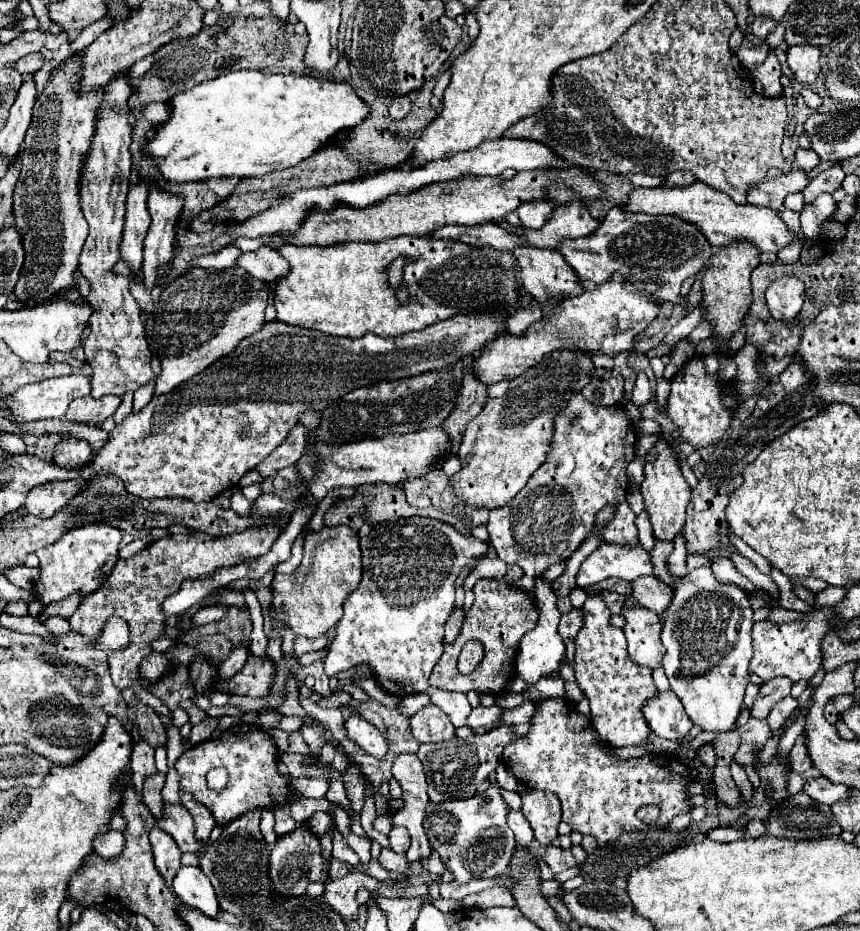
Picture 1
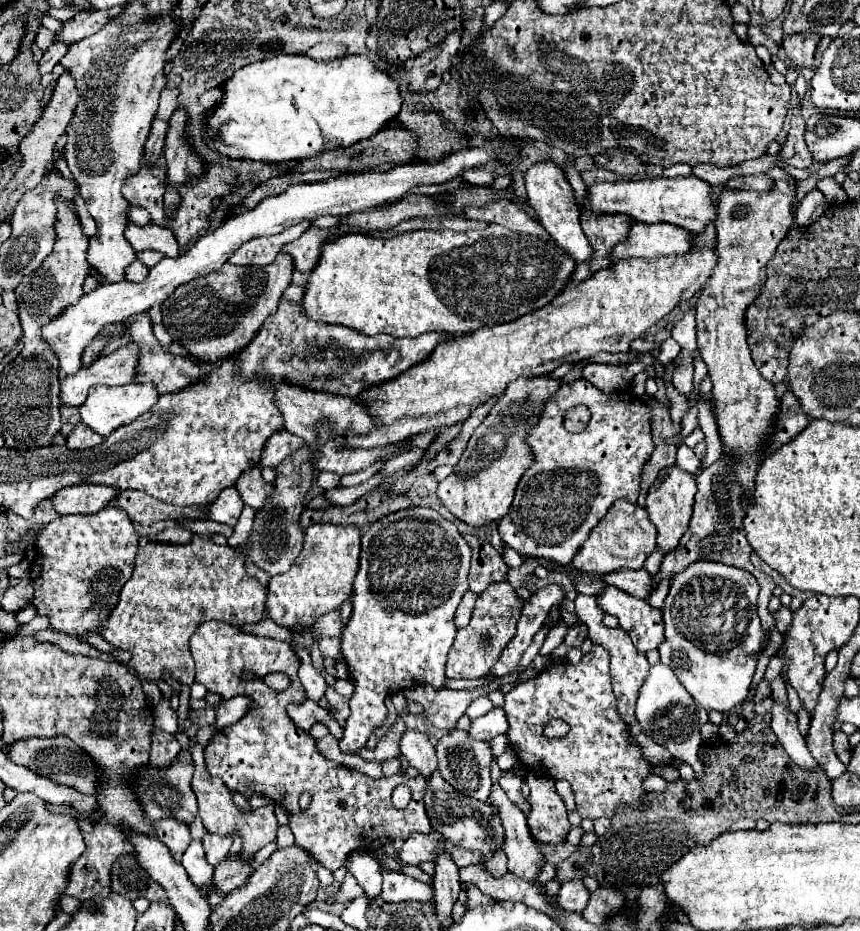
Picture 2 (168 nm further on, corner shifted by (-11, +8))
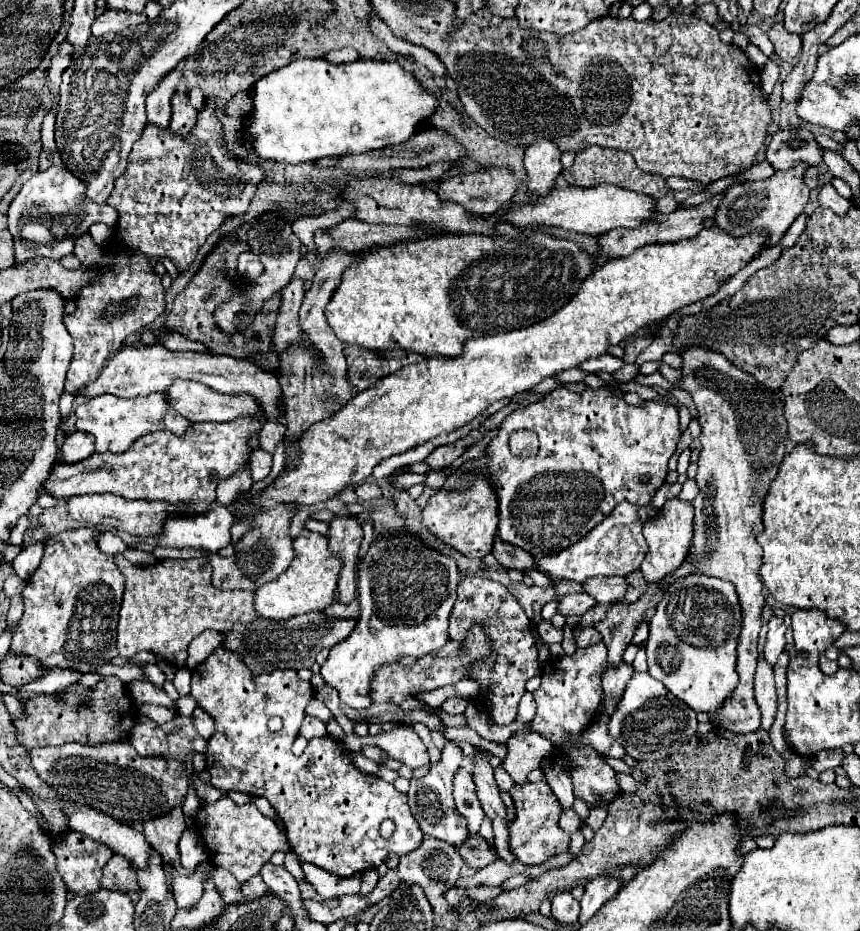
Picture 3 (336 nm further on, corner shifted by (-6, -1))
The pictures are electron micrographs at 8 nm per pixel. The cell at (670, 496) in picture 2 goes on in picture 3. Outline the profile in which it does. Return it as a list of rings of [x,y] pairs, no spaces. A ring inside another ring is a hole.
[[[678,498],[668,500],[662,508],[662,518],[654,518],[654,522],[646,522],[646,530],[644,530],[644,538],[648,542],[648,556],[644,558],[640,570],[644,574],[644,580],[648,584],[654,584],[658,580],[662,580],[664,576],[668,576],[670,572],[678,570],[678,566],[682,566],[688,548],[690,548],[690,530],[692,530],[692,518],[694,518],[694,508],[690,502],[682,502]]]

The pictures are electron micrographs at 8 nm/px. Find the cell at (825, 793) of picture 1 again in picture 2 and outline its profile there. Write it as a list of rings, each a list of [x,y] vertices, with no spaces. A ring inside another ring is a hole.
[[[773,705],[773,721],[771,721],[771,729],[775,731],[777,739],[783,743],[787,755],[797,761],[799,765],[803,765],[805,771],[817,771],[819,763],[815,761],[815,757],[811,757],[807,745],[805,745],[805,737],[801,735],[799,727],[797,727],[797,715],[787,711],[781,705]]]

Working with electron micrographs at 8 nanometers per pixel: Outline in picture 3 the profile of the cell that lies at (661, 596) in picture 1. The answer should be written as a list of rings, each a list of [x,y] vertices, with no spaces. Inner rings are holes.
[[[598,576],[598,578],[586,578],[582,582],[582,590],[592,596],[596,602],[600,604],[612,604],[616,600],[622,598],[624,590],[626,590],[626,582],[620,576]]]

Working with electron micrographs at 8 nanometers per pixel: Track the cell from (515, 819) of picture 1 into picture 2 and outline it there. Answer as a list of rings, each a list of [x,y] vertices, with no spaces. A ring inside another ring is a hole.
[[[503,773],[501,779],[499,779],[499,785],[503,787],[505,795],[511,797],[511,801],[513,801],[525,815],[529,815],[531,805],[529,805],[529,801],[527,801],[527,799],[523,797],[523,793],[521,793],[521,783],[523,783],[523,781],[521,781],[519,777],[511,775],[511,773]]]

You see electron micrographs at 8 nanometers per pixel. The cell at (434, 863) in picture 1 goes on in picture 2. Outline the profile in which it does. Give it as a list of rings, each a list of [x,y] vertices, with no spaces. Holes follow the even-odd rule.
[[[451,847],[451,857],[459,867],[467,867],[483,861],[483,857],[475,857],[475,853],[467,853],[467,849],[455,849],[455,847]]]

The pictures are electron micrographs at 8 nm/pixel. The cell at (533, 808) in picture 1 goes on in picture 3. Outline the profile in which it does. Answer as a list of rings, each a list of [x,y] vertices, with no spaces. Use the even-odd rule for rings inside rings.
[[[526,782],[514,784],[510,790],[514,800],[516,818],[510,824],[510,852],[522,864],[542,864],[548,858],[566,852],[570,846],[570,836],[558,826],[558,818],[562,814],[562,806],[554,792],[550,790],[548,782]]]

